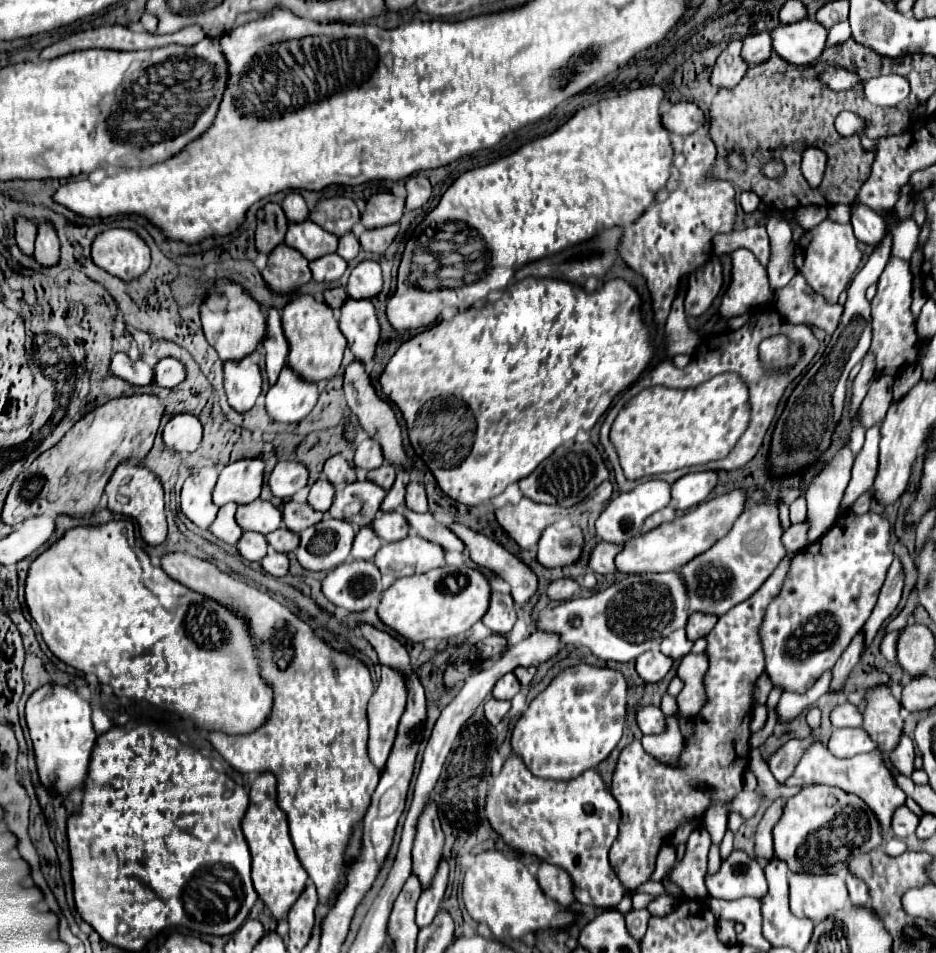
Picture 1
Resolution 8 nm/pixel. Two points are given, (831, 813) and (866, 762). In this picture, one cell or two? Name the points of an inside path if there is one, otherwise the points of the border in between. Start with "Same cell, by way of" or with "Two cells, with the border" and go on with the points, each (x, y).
Two cells, with the border (805, 786), (828, 785), (838, 787), (847, 793), (860, 797), (865, 801), (866, 806), (869, 806), (870, 810), (877, 816), (885, 839)

